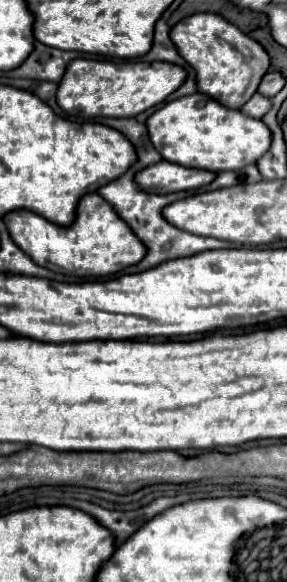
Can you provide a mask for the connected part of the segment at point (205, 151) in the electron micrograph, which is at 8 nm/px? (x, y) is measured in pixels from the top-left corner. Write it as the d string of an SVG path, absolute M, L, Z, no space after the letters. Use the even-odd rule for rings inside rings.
M202 93L164 103L148 117L146 127L150 141L162 159L182 167L204 169L212 173L236 171L256 163L270 147L270 129L260 119L242 115L242 111L226 109Z

